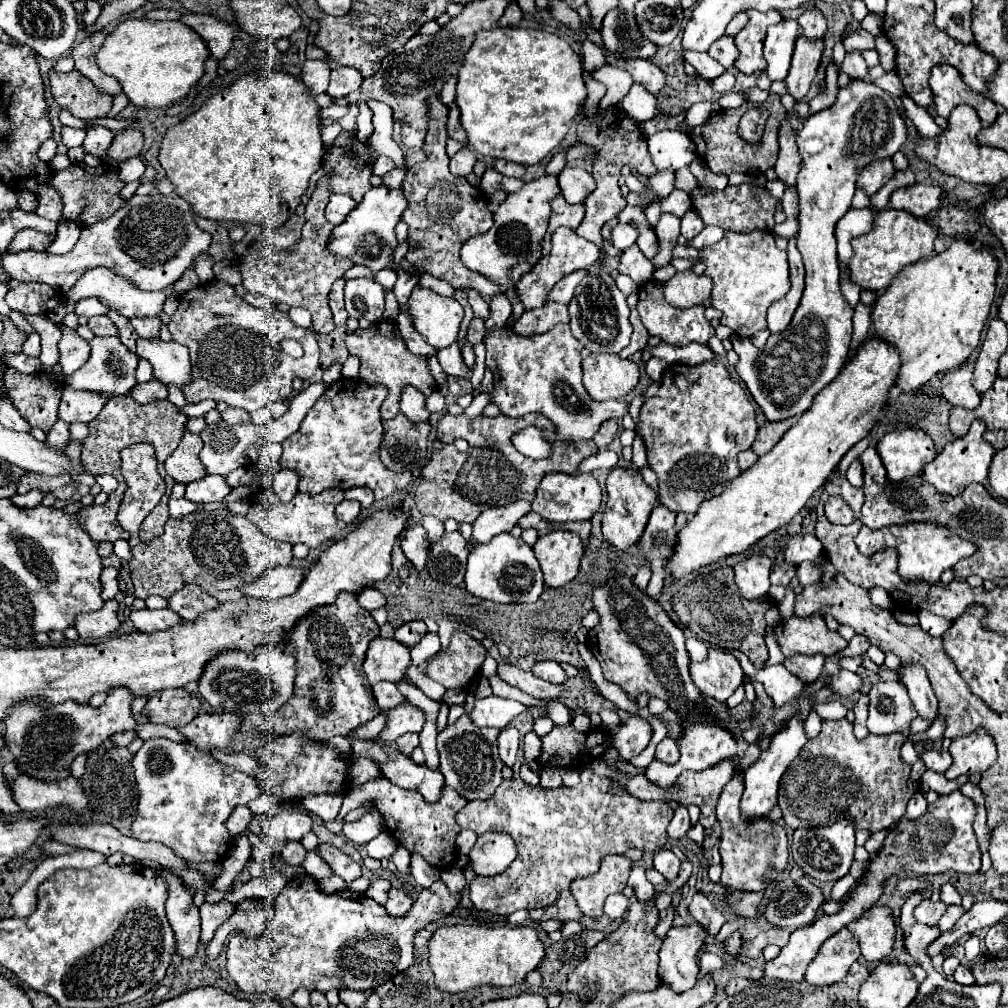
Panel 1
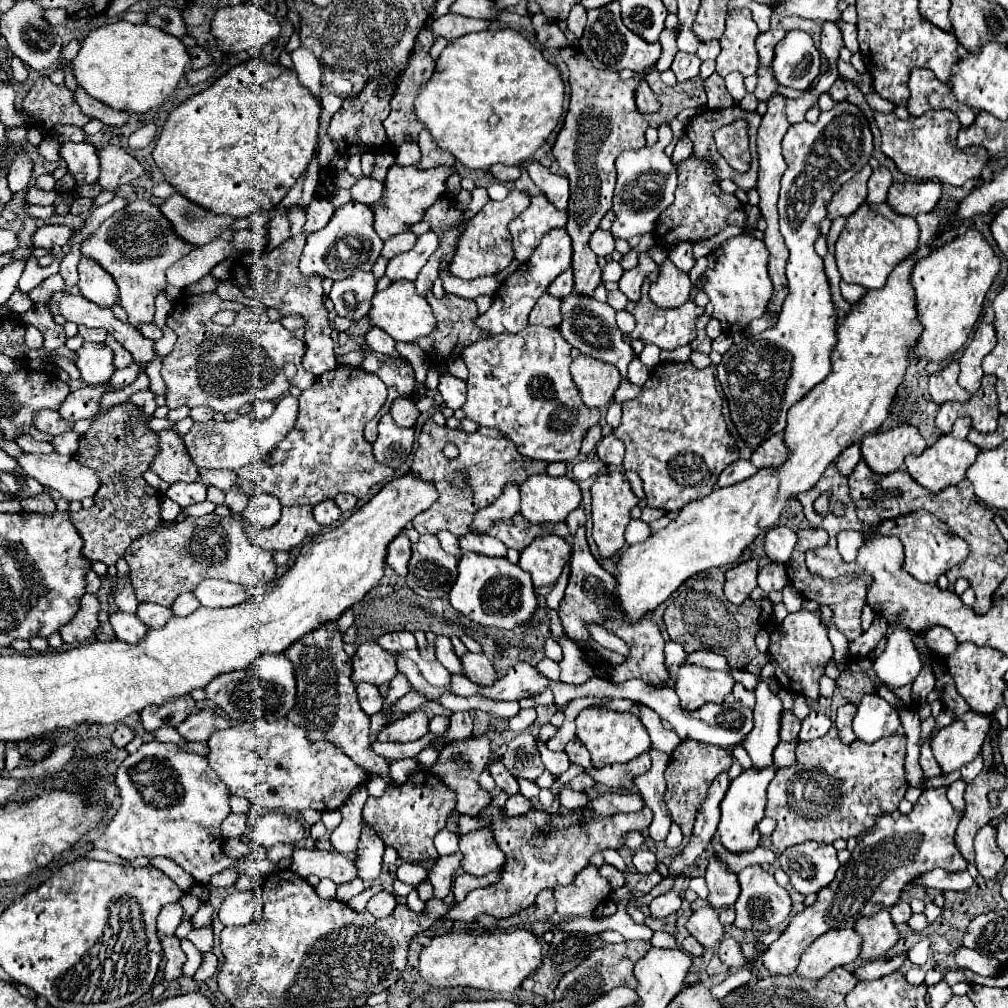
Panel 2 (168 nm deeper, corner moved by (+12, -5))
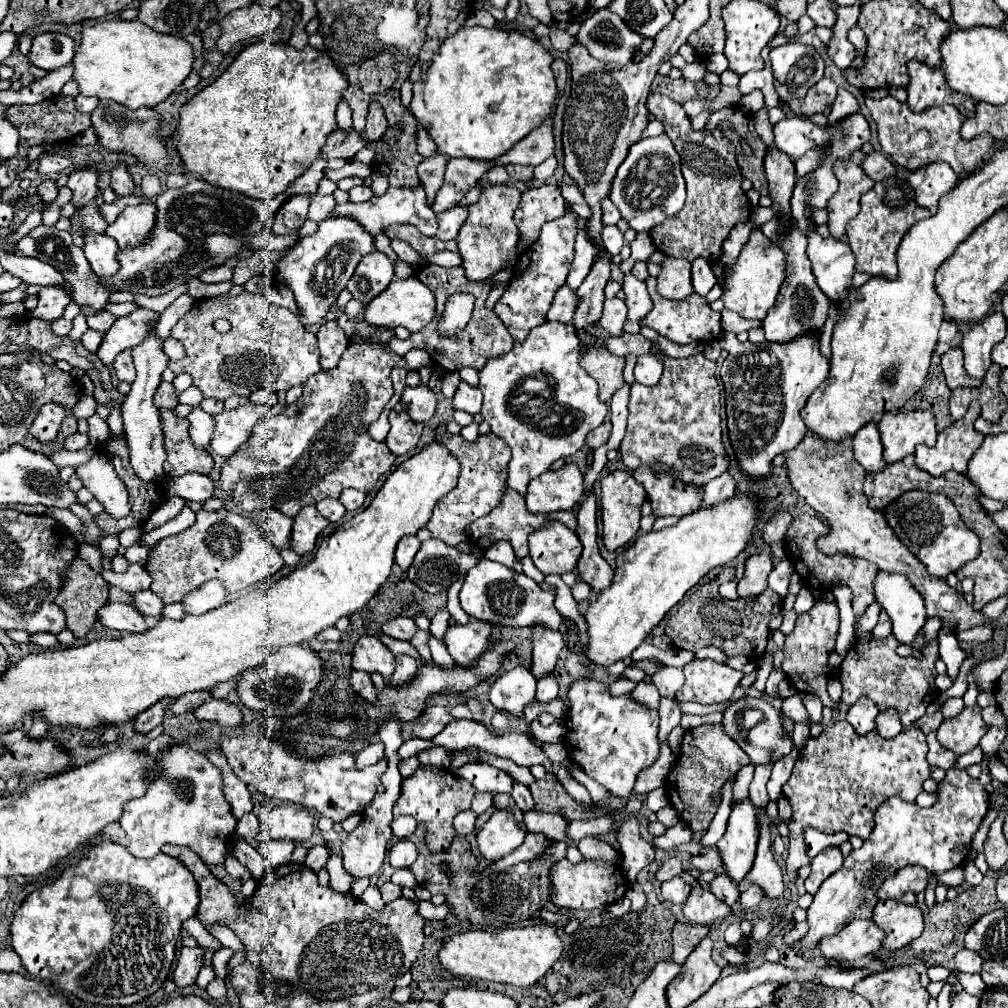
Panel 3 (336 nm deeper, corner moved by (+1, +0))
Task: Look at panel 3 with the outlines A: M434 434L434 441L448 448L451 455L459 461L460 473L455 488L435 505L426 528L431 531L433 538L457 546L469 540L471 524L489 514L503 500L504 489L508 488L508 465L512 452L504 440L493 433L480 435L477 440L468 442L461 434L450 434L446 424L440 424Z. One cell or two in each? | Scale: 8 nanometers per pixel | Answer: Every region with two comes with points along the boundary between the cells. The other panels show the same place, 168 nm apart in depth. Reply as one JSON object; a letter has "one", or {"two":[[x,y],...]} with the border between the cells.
{"A":"one"}

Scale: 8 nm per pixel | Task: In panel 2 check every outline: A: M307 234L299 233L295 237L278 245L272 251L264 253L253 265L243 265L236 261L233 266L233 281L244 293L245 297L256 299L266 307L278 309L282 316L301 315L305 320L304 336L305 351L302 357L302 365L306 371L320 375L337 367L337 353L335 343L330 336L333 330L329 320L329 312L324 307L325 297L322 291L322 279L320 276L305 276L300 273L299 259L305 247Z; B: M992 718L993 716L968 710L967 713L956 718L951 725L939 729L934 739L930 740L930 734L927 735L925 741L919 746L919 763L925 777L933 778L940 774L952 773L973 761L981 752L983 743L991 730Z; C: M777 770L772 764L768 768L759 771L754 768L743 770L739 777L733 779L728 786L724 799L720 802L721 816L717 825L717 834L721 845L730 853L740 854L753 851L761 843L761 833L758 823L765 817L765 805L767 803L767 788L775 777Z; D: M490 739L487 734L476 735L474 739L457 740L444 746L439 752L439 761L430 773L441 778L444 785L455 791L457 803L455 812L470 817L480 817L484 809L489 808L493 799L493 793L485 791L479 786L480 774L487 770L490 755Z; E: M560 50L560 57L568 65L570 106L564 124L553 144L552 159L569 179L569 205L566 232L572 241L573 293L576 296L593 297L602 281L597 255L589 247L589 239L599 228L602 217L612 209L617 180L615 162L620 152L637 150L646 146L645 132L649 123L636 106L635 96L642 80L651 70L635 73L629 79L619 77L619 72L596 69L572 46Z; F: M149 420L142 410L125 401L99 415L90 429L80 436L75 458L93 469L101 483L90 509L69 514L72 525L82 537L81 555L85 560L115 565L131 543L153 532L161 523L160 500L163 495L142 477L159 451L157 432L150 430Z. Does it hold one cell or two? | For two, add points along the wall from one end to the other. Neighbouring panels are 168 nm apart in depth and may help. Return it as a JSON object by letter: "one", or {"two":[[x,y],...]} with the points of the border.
{"A":"one","B":{"two":[[931,740],[929,747],[943,773]]},"C":"one","D":"one","E":"one","F":"one"}

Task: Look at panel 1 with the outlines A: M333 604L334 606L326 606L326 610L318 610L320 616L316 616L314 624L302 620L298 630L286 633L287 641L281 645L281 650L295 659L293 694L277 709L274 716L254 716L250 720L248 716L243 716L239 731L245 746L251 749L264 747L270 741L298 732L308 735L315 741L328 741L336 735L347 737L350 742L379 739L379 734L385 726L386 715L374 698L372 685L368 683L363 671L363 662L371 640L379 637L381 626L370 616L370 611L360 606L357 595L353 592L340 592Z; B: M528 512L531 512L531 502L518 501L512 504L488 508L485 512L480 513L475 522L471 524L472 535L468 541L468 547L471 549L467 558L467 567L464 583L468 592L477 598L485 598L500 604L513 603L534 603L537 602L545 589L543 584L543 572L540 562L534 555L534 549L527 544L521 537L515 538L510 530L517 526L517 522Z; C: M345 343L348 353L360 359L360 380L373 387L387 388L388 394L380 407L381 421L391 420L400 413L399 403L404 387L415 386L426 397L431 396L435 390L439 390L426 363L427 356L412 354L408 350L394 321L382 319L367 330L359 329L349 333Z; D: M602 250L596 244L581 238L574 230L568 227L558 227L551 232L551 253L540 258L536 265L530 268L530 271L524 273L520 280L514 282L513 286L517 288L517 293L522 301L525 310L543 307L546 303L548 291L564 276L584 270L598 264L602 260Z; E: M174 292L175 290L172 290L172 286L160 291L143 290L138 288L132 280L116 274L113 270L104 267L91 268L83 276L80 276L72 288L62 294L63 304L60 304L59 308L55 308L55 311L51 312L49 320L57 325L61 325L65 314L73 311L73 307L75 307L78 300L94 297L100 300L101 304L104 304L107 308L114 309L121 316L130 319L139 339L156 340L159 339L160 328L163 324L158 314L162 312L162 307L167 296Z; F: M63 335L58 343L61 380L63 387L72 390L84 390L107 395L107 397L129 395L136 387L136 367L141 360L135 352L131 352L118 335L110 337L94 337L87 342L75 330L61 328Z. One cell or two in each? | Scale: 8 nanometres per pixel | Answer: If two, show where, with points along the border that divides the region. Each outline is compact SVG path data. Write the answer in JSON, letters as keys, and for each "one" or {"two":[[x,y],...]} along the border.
{"A":{"two":[[381,712],[368,721],[354,727],[347,737]]},"B":{"two":[[508,533],[506,531],[498,533],[486,543],[480,543],[471,549]]},"C":"one","D":"one","E":{"two":[[157,317],[143,318],[130,319]]},"F":{"two":[[89,342],[89,356],[85,362],[69,375],[62,377]]}}

